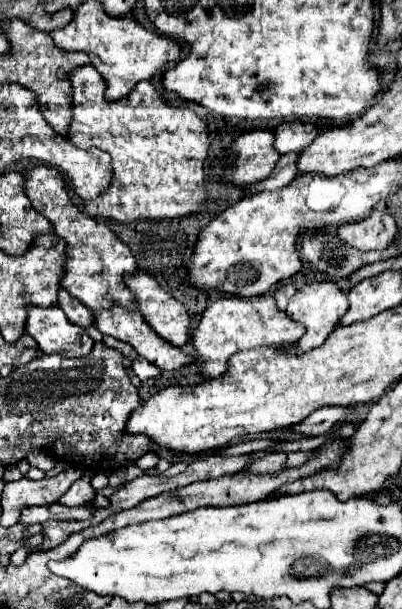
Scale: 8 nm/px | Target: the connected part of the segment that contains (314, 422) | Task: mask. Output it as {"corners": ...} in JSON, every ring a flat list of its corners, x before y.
{"corners":[[325,406,307,416,305,420,301,420,301,424,295,424,293,430,305,436,321,436,331,432,343,420,347,420,343,406]]}

